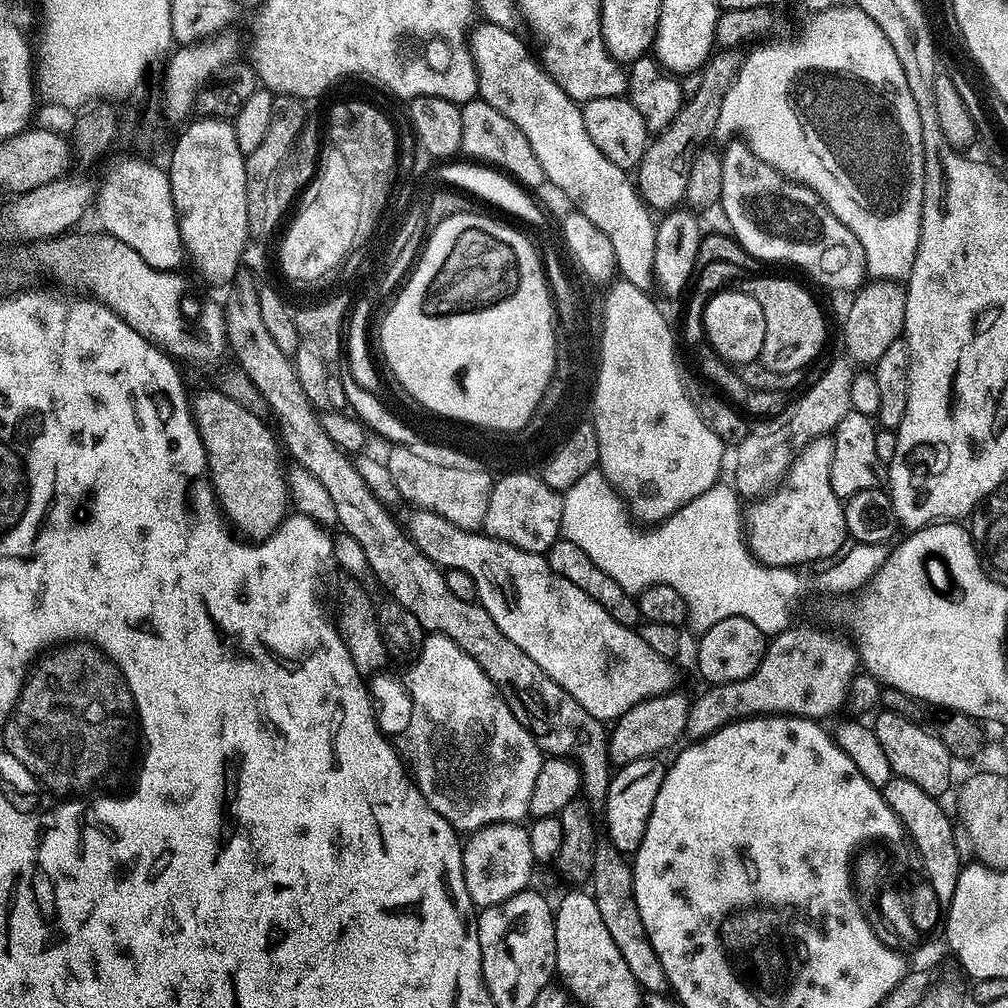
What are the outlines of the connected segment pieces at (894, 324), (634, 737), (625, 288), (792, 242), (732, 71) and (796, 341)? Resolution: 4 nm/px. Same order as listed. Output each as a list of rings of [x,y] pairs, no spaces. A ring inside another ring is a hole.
[[[877,280],[868,282],[855,293],[852,305],[844,316],[844,348],[849,361],[864,364],[860,366],[875,365],[878,358],[882,358],[883,352],[890,347],[890,342],[901,339],[904,331],[904,315],[906,314],[905,289],[893,280]]]
[[[669,690],[660,696],[652,696],[648,700],[638,702],[626,714],[611,725],[607,733],[608,759],[613,765],[638,762],[647,756],[659,757],[679,736],[686,733],[686,718],[690,707],[689,697],[684,697],[677,690]]]
[[[617,279],[612,286],[614,288],[612,300],[608,300],[608,332],[604,332],[604,376],[600,376],[600,397],[596,399],[600,411],[599,421],[594,426],[600,455],[598,468],[613,488],[624,497],[631,509],[646,519],[643,521],[659,522],[667,516],[672,516],[682,506],[686,506],[686,502],[698,498],[698,494],[706,494],[706,490],[717,484],[721,479],[720,467],[724,464],[726,445],[718,438],[718,434],[714,434],[714,430],[710,430],[710,426],[701,418],[694,402],[688,397],[686,380],[685,377],[680,377],[680,364],[676,361],[676,344],[672,341],[672,328],[668,325],[667,318],[660,313],[659,306],[648,297],[649,293],[645,289],[634,286],[628,280]]]
[[[736,138],[722,148],[722,194],[718,201],[724,207],[724,216],[728,219],[731,235],[755,256],[757,261],[785,260],[788,264],[797,264],[804,272],[809,272],[820,284],[828,288],[852,288],[856,290],[865,283],[866,269],[864,251],[854,238],[854,234],[831,212],[805,184],[790,180],[778,170],[774,170],[762,158],[752,152],[752,147],[743,139]]]
[[[720,50],[703,67],[703,83],[693,96],[685,99],[684,105],[674,114],[674,118],[665,128],[655,133],[649,143],[642,162],[634,169],[634,187],[640,199],[649,209],[667,214],[677,207],[679,200],[686,197],[686,178],[690,178],[692,154],[708,135],[716,128],[720,120],[720,111],[725,111],[726,101],[737,74],[740,72],[741,53],[736,50]]]
[[[760,275],[741,279],[738,284],[739,291],[748,292],[754,302],[762,306],[762,314],[766,317],[766,342],[762,342],[759,361],[770,370],[807,369],[807,364],[823,350],[824,339],[828,336],[828,324],[824,321],[823,310],[802,285],[784,276]]]

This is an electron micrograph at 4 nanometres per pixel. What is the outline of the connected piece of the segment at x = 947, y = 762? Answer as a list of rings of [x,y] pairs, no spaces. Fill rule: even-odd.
[[[880,710],[875,716],[876,737],[890,762],[893,776],[901,776],[906,778],[906,782],[914,782],[914,786],[922,786],[926,794],[937,798],[943,797],[943,792],[952,784],[954,757],[946,750],[939,735],[935,731],[927,732],[922,726],[923,723],[907,720],[905,716],[899,716],[896,712]]]

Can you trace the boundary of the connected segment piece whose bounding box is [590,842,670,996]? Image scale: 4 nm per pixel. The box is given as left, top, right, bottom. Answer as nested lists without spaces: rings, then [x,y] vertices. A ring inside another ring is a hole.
[[[600,842],[596,845],[590,891],[595,898],[595,906],[601,913],[602,922],[605,923],[606,930],[614,941],[614,946],[621,951],[626,966],[641,989],[651,995],[667,995],[670,989],[666,972],[662,969],[662,964],[645,934],[645,926],[642,924],[641,915],[638,914],[637,900],[633,896],[631,863],[626,859],[625,853],[619,852],[612,844]]]

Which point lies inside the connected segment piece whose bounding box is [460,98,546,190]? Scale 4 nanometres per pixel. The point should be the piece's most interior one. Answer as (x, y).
(489, 138)

